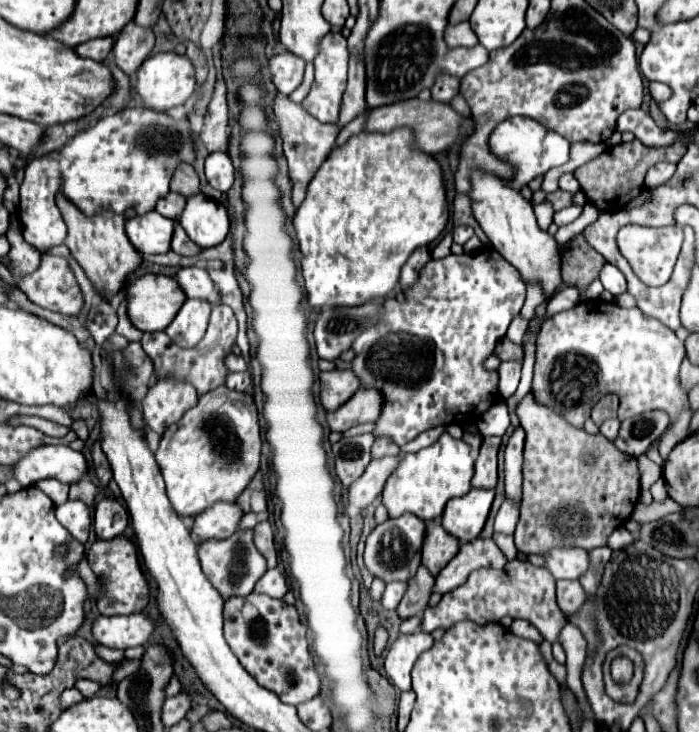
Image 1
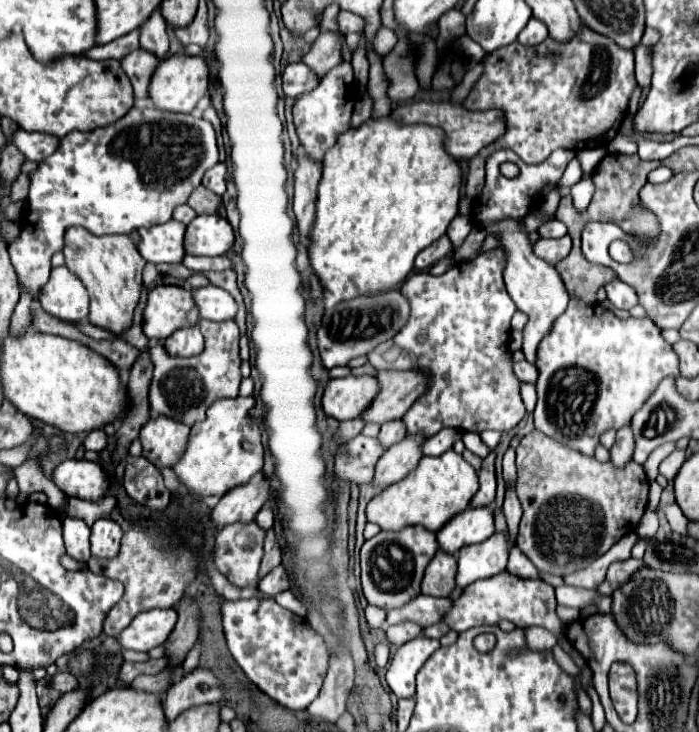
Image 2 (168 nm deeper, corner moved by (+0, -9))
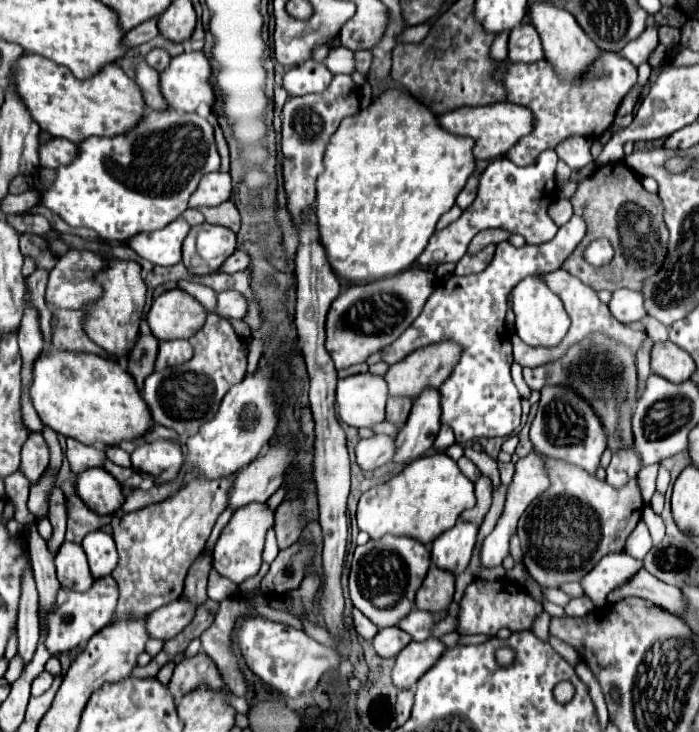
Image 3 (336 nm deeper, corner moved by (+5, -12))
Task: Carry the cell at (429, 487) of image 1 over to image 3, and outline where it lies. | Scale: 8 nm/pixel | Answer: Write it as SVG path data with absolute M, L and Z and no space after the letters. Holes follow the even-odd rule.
M444 452L422 456L388 480L388 488L370 488L362 494L356 510L358 528L378 540L386 534L408 536L422 544L432 544L436 536L450 530L458 516L476 504L474 484L460 472L456 462Z

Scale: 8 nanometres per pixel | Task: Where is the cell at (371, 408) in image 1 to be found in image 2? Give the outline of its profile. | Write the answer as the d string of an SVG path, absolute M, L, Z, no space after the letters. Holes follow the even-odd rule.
M377 373L377 381L379 393L359 415L365 423L383 425L401 419L415 403L415 397L423 393L423 377L419 377L419 373Z

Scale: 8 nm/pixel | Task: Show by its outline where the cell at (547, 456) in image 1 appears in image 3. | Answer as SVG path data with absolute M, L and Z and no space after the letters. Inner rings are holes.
M544 458L544 462L550 472L552 486L540 498L536 498L522 514L518 522L518 538L524 552L524 566L528 568L530 576L540 582L542 588L560 588L564 582L580 582L582 576L586 576L586 572L590 572L602 556L624 550L626 538L636 528L642 516L644 500L638 492L636 480L630 480L624 488L616 490L610 488L610 484L600 482L596 476L590 476L586 470L564 464L562 460Z

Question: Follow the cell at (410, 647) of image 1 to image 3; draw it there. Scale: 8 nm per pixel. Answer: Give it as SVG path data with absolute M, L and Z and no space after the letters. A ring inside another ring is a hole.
M428 638L424 642L410 642L396 656L396 666L392 670L392 682L398 688L414 690L412 684L420 680L444 654L446 646L438 638Z

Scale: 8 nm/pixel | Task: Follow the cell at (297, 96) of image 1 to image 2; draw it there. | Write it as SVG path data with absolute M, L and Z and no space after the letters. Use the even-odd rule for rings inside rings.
M323 31L317 41L313 43L311 51L303 57L303 63L309 65L313 69L313 73L321 79L329 69L333 69L337 65L337 61L341 57L341 45L339 45L339 37L337 33L331 33L331 31Z

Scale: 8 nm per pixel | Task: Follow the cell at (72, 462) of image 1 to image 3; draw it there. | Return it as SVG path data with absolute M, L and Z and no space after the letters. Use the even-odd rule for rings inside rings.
M104 468L84 470L76 480L78 496L98 514L114 514L124 504L124 492L118 480Z

